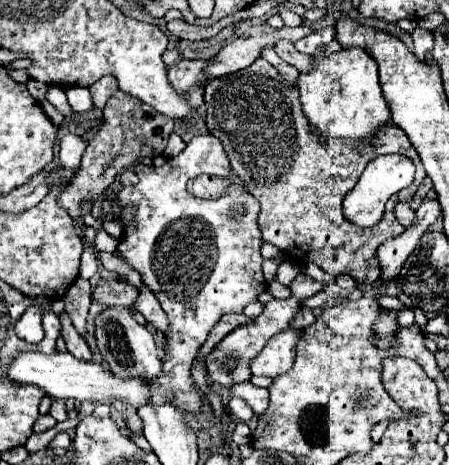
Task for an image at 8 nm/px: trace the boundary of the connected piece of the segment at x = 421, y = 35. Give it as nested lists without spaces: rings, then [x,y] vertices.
[[[417,26],[413,30],[413,42],[415,42],[415,48],[413,48],[415,56],[425,60],[427,50],[431,50],[431,46],[433,46],[433,34],[431,34],[431,30],[425,30],[425,28]]]

